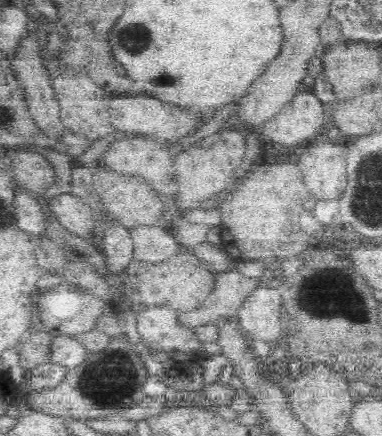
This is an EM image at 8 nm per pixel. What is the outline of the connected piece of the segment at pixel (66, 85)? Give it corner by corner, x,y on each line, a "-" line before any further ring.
91,78
49,79
55,89
55,98
60,104
60,123
63,129
71,133
83,134
89,142
101,139
113,132
108,104
117,95
115,92
109,91
104,83
96,84

